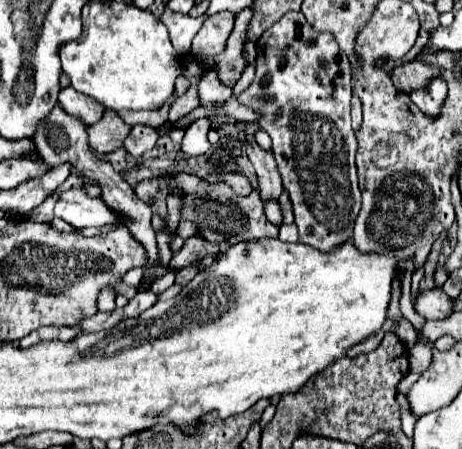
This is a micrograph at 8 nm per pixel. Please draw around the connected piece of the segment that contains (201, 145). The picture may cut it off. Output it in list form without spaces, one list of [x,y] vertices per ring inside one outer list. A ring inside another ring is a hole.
[[[200,118],[200,120],[192,122],[186,128],[186,136],[182,140],[182,152],[190,154],[190,156],[200,156],[200,154],[209,150],[208,130],[210,130],[210,120],[208,118]]]

